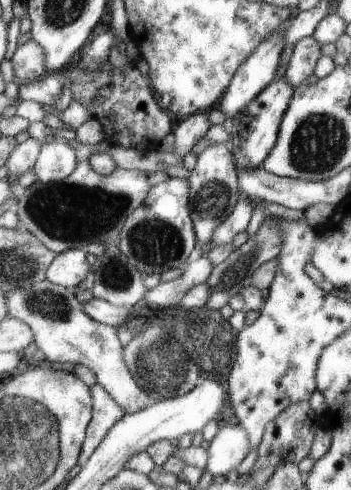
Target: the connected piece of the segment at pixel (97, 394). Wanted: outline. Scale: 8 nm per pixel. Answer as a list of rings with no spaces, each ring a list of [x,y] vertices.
[[[97,384],[89,387],[90,398],[92,398],[91,418],[85,429],[84,441],[80,446],[80,452],[74,468],[82,467],[82,464],[88,460],[90,453],[96,448],[96,444],[102,440],[106,430],[112,427],[122,416],[122,408],[116,405],[116,402]]]

